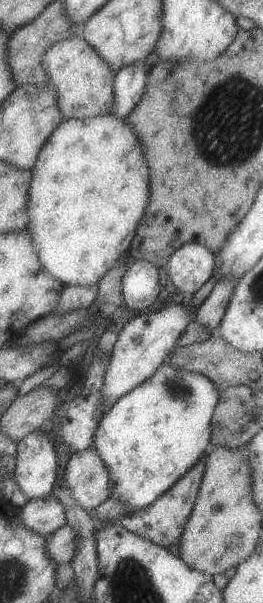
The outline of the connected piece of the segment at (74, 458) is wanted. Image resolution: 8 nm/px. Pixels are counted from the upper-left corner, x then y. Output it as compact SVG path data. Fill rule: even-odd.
M98 450L74 451L65 466L65 482L72 497L87 511L95 510L111 498L111 479Z

